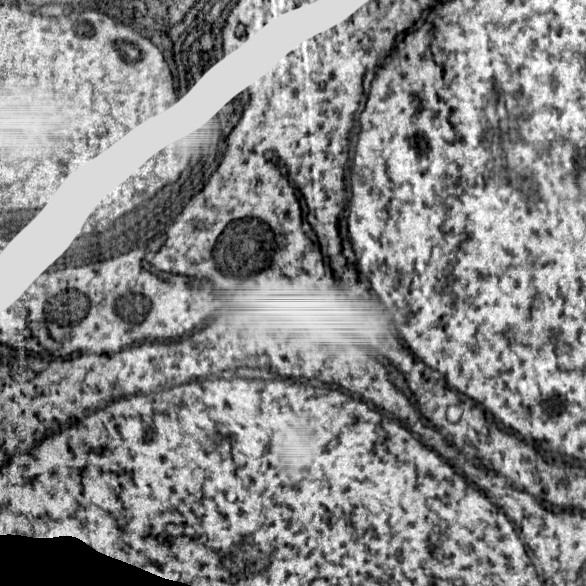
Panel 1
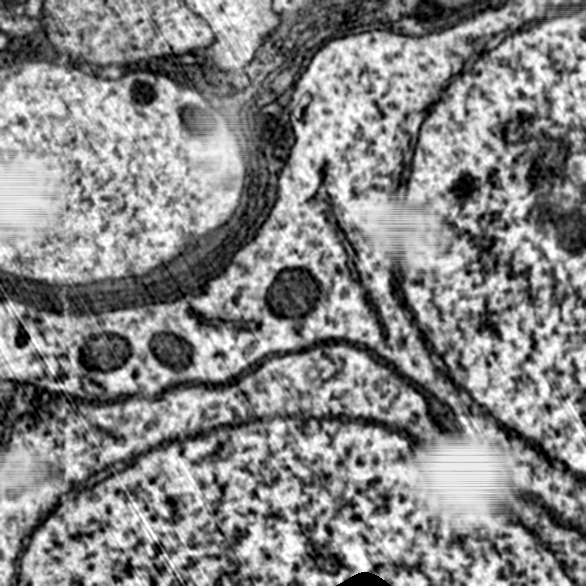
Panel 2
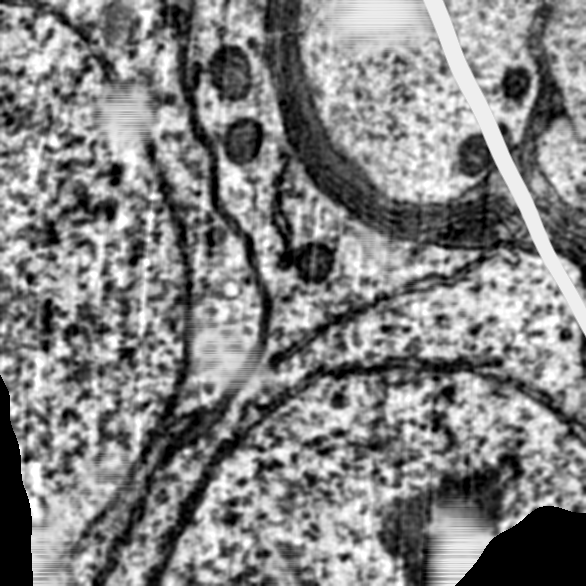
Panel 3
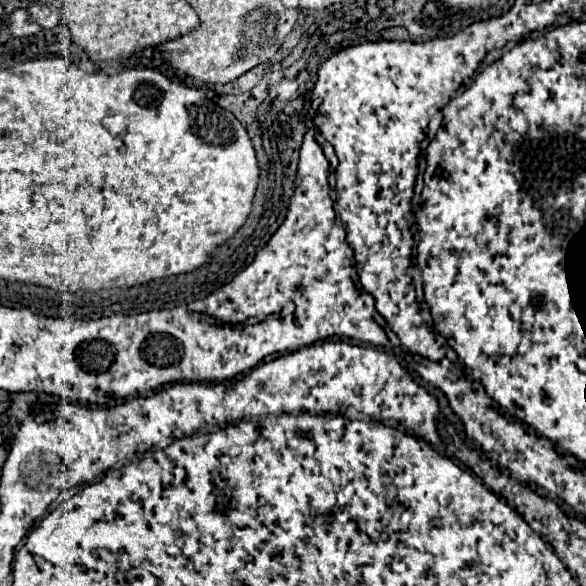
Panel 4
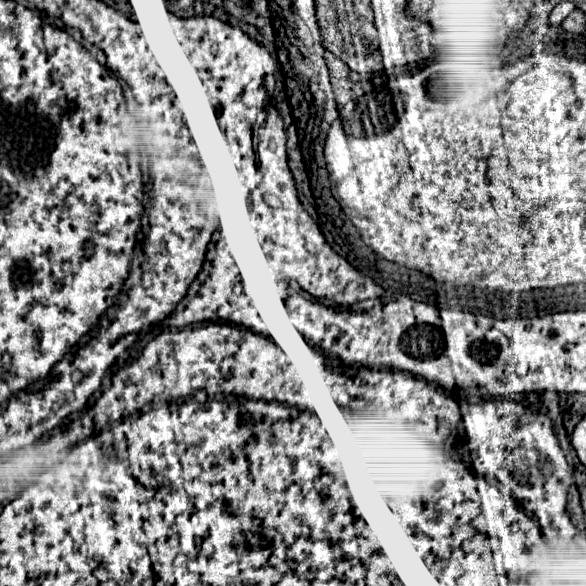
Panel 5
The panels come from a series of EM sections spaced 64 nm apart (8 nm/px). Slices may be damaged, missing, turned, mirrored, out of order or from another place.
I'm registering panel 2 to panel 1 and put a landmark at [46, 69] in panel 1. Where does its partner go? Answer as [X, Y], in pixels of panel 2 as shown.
[105, 133]

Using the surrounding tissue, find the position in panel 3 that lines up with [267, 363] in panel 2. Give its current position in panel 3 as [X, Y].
[239, 240]

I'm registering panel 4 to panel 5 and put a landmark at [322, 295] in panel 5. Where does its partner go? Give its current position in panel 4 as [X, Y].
[260, 314]

